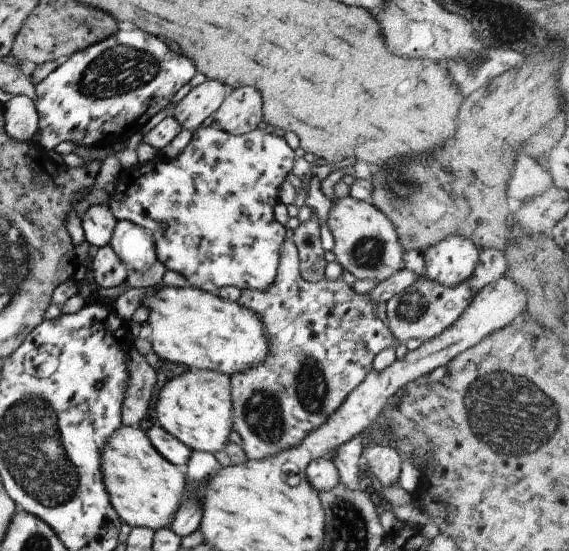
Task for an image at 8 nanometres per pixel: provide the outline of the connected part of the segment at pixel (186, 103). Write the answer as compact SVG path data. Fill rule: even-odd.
M204 81L190 89L185 97L174 107L173 119L180 125L181 130L194 132L211 114L214 114L228 95L218 81Z

